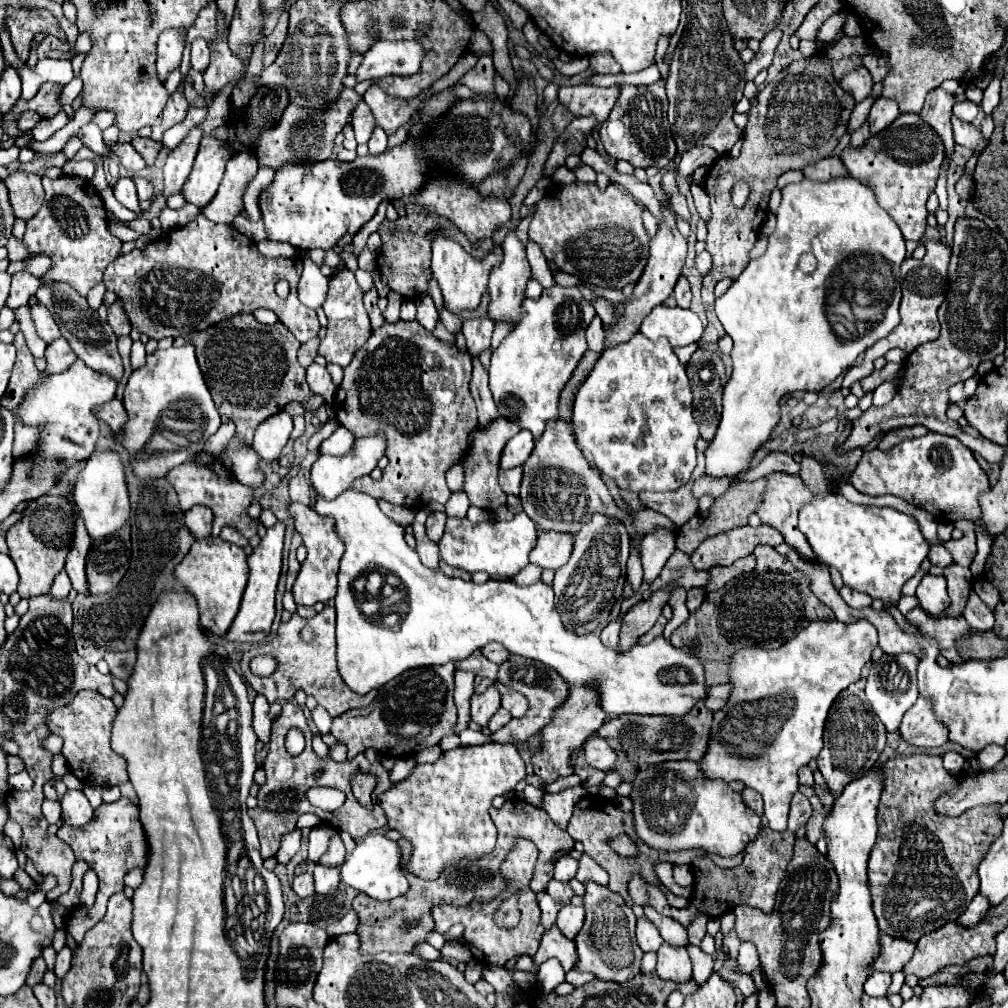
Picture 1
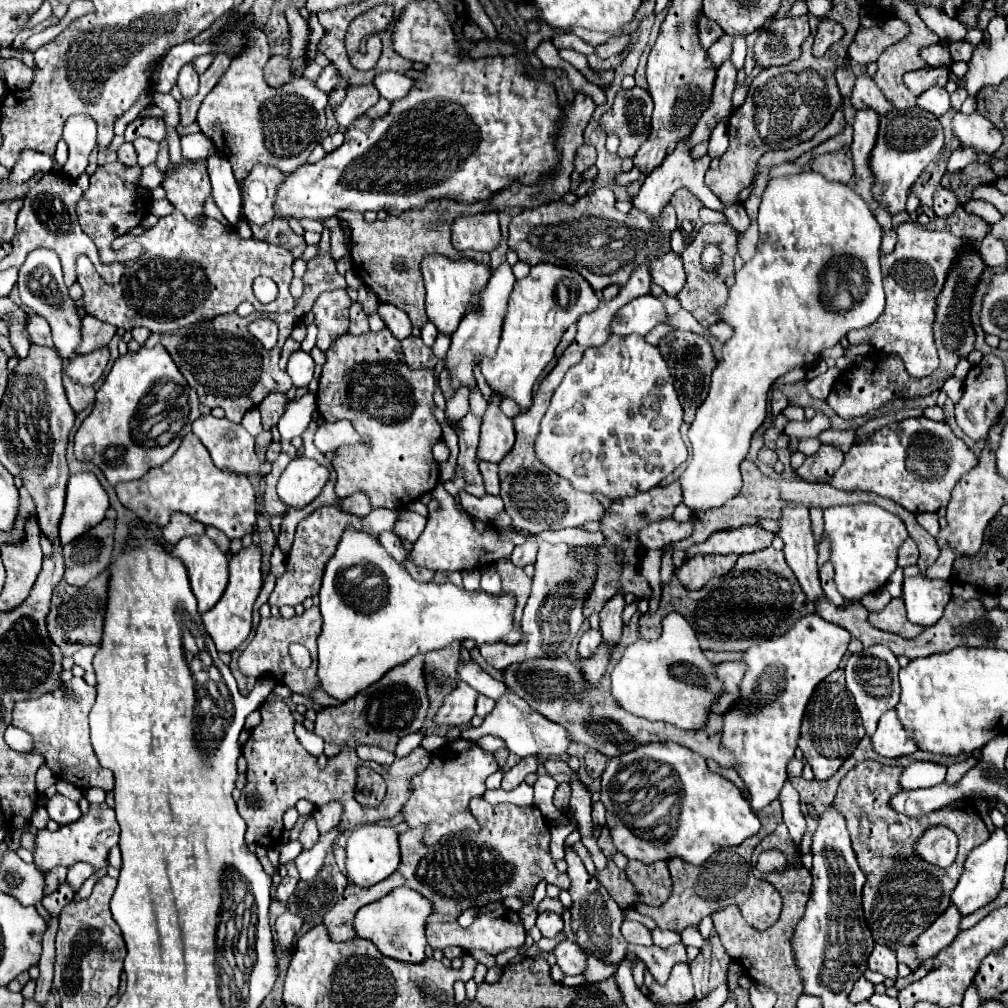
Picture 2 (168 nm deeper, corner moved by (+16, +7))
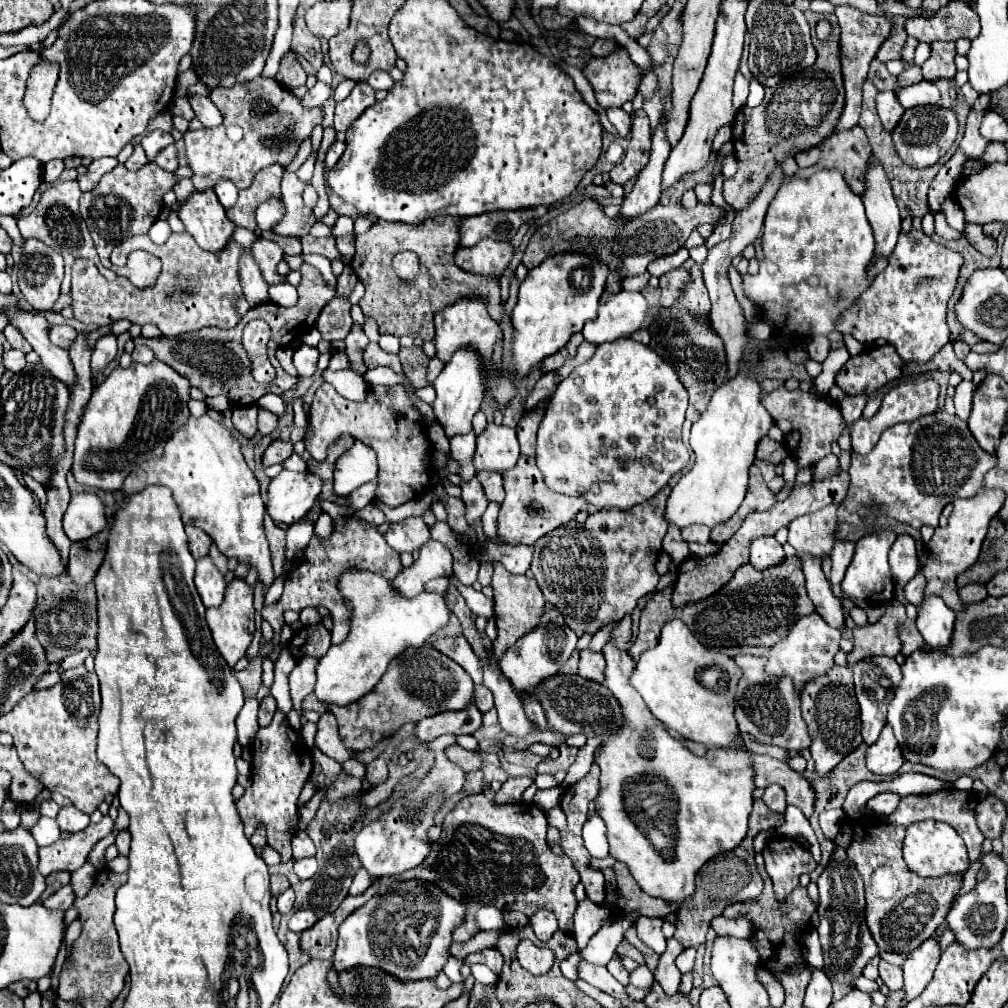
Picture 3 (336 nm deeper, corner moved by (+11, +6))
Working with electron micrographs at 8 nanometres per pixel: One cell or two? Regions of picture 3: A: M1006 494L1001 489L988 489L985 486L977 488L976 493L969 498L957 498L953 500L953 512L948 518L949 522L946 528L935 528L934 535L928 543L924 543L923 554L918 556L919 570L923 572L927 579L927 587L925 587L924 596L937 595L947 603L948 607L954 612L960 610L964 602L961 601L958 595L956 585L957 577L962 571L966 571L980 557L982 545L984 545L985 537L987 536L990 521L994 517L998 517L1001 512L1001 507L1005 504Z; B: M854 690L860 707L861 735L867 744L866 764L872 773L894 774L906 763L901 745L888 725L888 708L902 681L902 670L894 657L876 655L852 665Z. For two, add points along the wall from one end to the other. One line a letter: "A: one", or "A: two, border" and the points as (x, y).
A: one
B: two, border (887, 724), (882, 728), (877, 738), (868, 746)

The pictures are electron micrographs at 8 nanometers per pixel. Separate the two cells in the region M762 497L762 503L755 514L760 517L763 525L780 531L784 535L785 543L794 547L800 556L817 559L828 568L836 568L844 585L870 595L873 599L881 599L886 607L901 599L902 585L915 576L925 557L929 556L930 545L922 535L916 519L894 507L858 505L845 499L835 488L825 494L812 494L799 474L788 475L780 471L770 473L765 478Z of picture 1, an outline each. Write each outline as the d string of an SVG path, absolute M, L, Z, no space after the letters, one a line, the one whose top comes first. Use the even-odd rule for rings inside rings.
M770 473L765 478L765 488L762 494L762 503L760 503L758 510L755 512L763 525L769 525L769 527L775 527L780 531L781 535L784 535L785 543L788 546L794 547L800 556L807 559L816 559L810 544L803 533L798 528L798 514L800 508L803 508L804 504L812 499L812 492L809 491L809 487L804 484L804 481L800 478L799 474L788 475L788 473Z
M836 489L825 494L813 494L812 499L800 508L798 528L808 540L816 559L828 568L836 568L844 585L855 591L881 599L887 607L901 599L902 585L915 576L925 557L929 556L930 545L918 522L912 515L901 513L894 507L858 505L845 499Z

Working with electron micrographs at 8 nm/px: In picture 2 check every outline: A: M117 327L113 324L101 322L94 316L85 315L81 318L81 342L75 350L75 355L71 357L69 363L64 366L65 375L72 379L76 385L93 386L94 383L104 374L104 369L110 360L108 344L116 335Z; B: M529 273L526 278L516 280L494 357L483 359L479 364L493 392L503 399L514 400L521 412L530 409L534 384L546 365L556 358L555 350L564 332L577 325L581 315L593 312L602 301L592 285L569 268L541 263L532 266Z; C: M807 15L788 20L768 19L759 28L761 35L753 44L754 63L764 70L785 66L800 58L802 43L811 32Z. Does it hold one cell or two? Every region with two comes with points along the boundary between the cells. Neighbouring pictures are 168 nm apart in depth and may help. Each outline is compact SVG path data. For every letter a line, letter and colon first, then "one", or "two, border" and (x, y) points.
A: two, border (107, 345), (95, 348), (87, 353), (75, 355)
B: one
C: one

